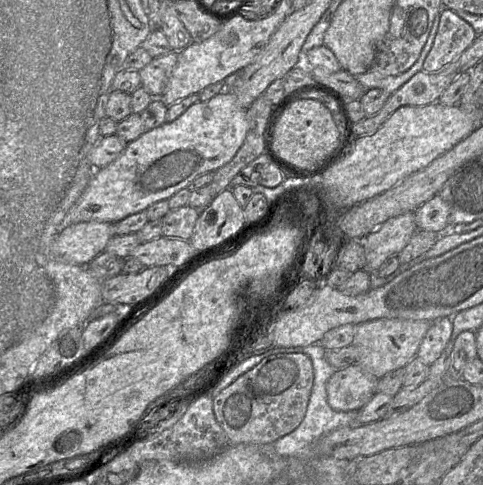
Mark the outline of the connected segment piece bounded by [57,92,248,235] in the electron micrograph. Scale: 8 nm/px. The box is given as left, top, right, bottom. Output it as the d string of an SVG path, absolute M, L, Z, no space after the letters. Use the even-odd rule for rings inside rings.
M222 92L206 102L193 104L175 121L146 131L129 142L116 160L104 168L95 169L86 189L58 225L57 235L66 227L79 222L119 222L130 215L145 211L158 201L168 200L179 190L188 187L199 175L222 168L235 157L244 143L248 131L246 111L234 92Z

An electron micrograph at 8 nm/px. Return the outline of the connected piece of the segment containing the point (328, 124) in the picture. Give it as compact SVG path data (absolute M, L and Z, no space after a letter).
M307 97L292 101L282 110L273 128L271 145L281 158L296 166L311 168L338 148L340 137L331 111L321 101Z

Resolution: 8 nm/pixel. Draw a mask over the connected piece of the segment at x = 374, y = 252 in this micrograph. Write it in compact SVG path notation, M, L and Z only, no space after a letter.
M414 212L388 219L360 241L365 250L363 270L370 275L391 255L398 254L418 230Z

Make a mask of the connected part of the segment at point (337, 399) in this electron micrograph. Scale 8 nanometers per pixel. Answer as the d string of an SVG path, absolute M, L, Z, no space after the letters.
M359 365L337 369L326 383L327 402L336 411L358 411L376 394L377 382Z

